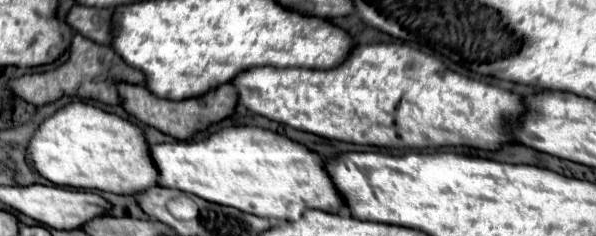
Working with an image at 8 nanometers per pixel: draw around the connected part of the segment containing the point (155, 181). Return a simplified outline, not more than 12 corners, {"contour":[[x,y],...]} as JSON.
{"contour":[[83,101],[31,137],[31,167],[117,195],[159,185],[139,125]]}

